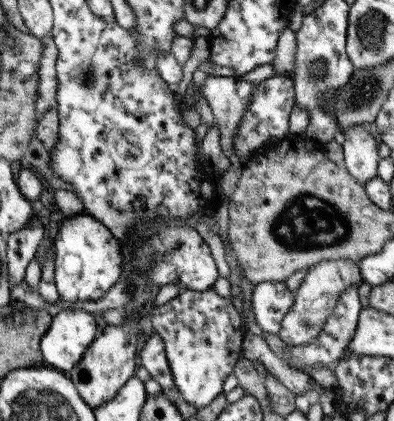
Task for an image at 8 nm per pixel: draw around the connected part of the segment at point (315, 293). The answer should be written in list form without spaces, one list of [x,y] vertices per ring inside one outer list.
[[[329,259],[309,268],[299,289],[294,292],[294,304],[281,320],[279,337],[289,347],[305,346],[319,337],[325,322],[338,304],[340,293],[347,286],[357,286],[363,281],[358,262],[352,259]]]

